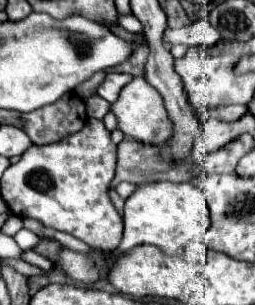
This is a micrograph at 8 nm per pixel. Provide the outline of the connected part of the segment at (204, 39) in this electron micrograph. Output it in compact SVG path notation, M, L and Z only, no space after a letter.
M201 18L189 26L177 28L177 30L165 30L163 40L167 44L185 44L185 46L215 46L221 40L221 34L217 28L211 26L207 18Z

